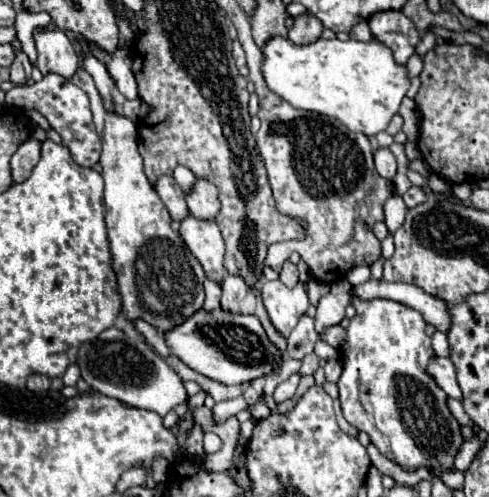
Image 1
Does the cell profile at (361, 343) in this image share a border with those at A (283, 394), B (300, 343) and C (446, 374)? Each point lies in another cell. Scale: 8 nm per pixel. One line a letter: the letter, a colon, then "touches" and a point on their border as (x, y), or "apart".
A: apart
B: apart
C: touches (434, 379)

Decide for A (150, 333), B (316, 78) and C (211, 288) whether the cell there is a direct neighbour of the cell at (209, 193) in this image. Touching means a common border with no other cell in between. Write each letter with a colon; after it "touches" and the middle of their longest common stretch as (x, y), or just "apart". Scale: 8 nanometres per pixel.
A: apart
B: apart
C: apart

